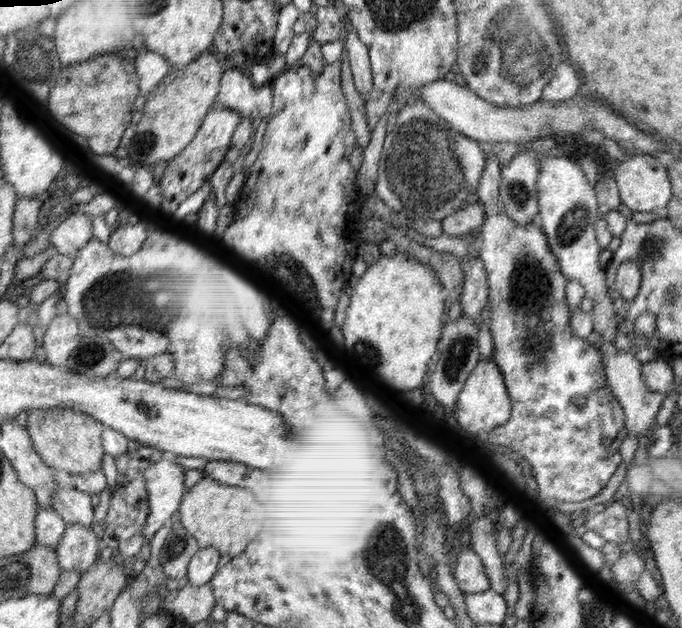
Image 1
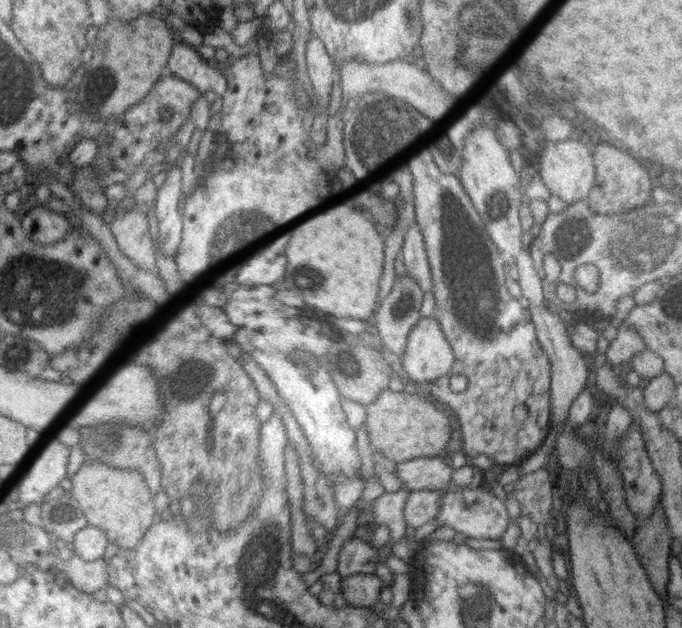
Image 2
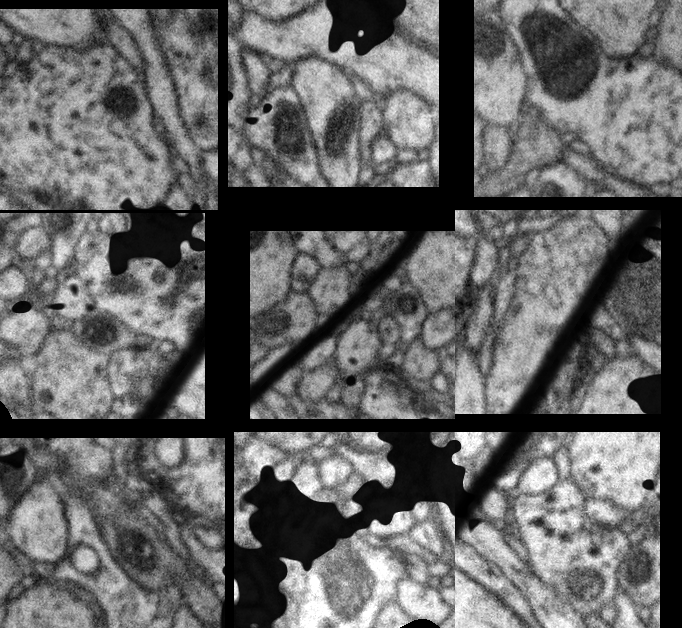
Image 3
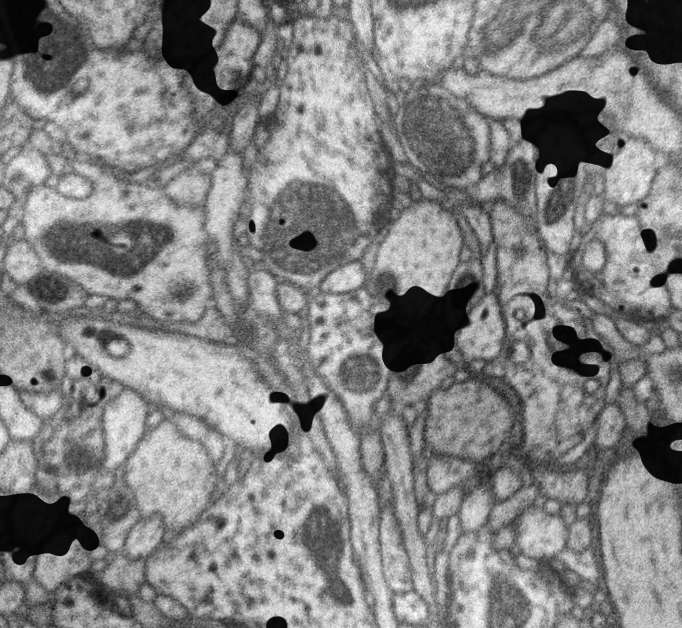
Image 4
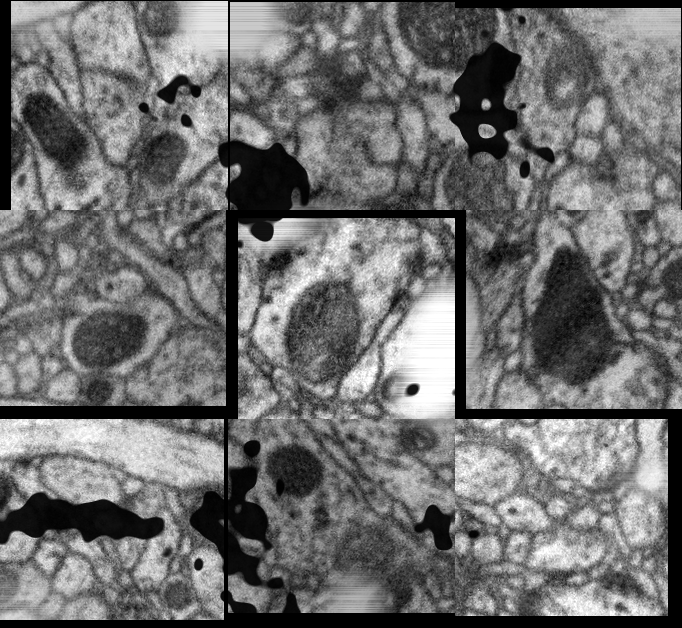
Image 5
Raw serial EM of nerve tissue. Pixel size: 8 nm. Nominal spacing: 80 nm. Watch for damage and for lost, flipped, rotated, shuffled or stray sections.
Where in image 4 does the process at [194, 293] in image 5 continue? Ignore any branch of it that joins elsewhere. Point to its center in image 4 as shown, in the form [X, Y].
[189, 189]

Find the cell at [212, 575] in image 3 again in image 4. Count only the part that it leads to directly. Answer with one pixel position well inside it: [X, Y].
[672, 394]

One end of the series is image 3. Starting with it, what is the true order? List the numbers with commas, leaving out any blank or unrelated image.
3, 4, 1, 2, 5

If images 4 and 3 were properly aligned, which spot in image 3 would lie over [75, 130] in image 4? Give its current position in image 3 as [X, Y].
[601, 143]

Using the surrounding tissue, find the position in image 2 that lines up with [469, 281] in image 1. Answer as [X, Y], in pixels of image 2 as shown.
[407, 230]

